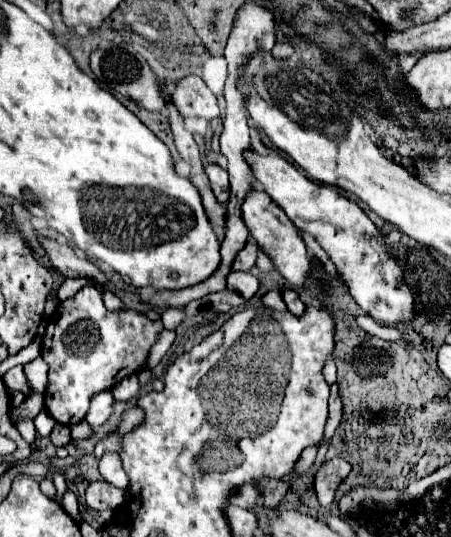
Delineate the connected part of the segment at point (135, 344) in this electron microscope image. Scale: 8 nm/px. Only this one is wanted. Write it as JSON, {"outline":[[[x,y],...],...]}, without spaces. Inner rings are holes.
{"outline":[[[85,286],[75,296],[59,302],[49,318],[41,346],[41,356],[49,364],[49,384],[45,390],[47,412],[65,426],[81,422],[95,392],[111,390],[123,380],[115,378],[121,370],[129,376],[145,366],[149,348],[161,330],[161,320],[151,322],[135,310],[109,312],[103,306],[101,290],[95,286]]]}

